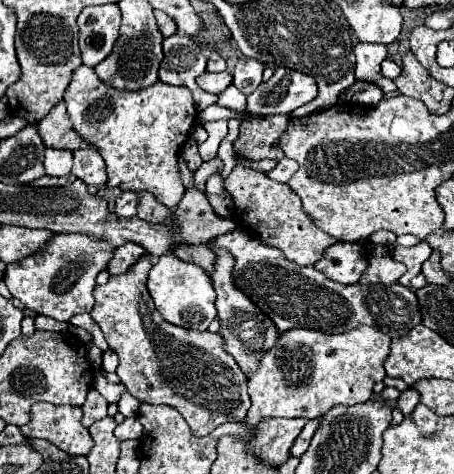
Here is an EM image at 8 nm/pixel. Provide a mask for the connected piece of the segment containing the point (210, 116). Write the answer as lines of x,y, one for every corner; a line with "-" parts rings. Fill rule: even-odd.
212,104
204,112
200,112
198,122
204,124
204,122
210,122
210,120
228,120
228,118
236,118
236,114
232,110
228,110
228,108
222,108
218,104

